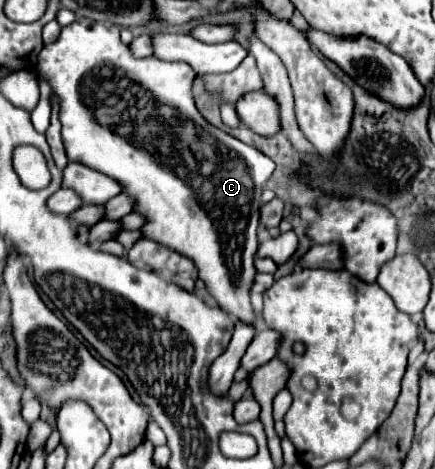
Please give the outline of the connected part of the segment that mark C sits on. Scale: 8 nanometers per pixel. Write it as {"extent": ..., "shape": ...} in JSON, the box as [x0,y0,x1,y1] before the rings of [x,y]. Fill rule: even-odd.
{"extent":[35,19,275,325],"shape":[[[77,19],[75,23],[71,23],[69,27],[63,27],[59,39],[55,43],[49,43],[41,49],[39,57],[37,57],[37,65],[35,65],[37,73],[43,73],[47,77],[47,81],[51,83],[57,99],[59,99],[59,121],[63,125],[61,133],[63,133],[63,145],[67,151],[67,157],[71,161],[83,163],[87,167],[95,167],[101,173],[107,173],[111,177],[115,177],[115,181],[119,181],[123,187],[127,187],[125,191],[137,201],[137,209],[139,213],[143,213],[147,217],[147,223],[143,225],[143,235],[147,239],[159,241],[161,245],[167,245],[171,249],[175,249],[177,253],[189,257],[197,269],[199,269],[199,279],[205,281],[209,295],[213,297],[213,301],[227,311],[229,315],[249,323],[249,325],[257,325],[257,319],[253,315],[253,307],[249,301],[249,289],[255,277],[255,267],[253,267],[253,259],[255,259],[255,251],[257,251],[257,227],[259,227],[259,199],[261,199],[261,191],[263,191],[263,183],[269,181],[269,177],[275,171],[275,163],[263,155],[261,151],[257,151],[251,145],[245,145],[243,141],[231,137],[229,133],[213,127],[209,121],[205,121],[205,117],[197,111],[195,107],[195,99],[193,99],[193,79],[195,73],[189,65],[185,63],[169,63],[169,61],[161,61],[157,57],[147,57],[147,59],[137,59],[131,55],[129,47],[121,43],[119,39],[119,27],[115,25],[103,25],[91,19]]]}

